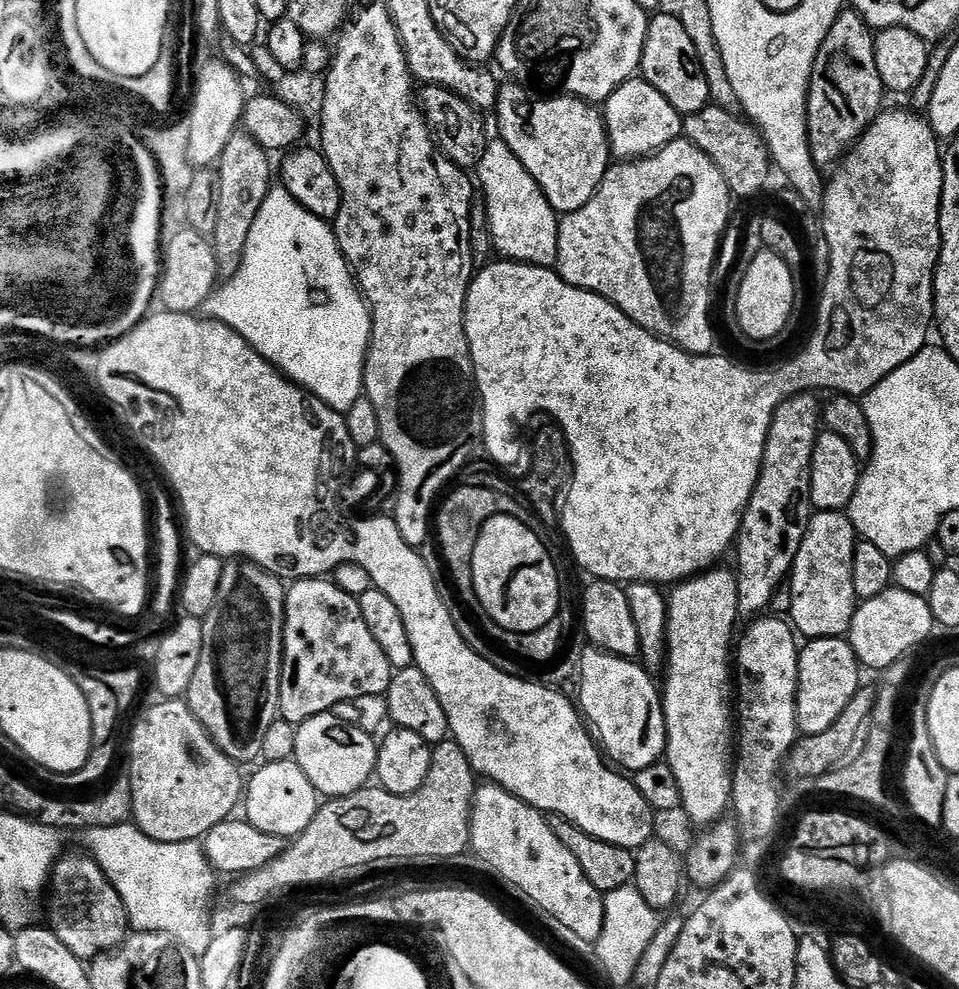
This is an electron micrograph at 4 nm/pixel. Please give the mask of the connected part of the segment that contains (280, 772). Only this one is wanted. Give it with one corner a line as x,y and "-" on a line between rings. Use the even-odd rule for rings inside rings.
295,759
282,762
261,763
252,780
247,781
246,795
242,800
242,812
249,824
266,834
274,834
281,838
295,838
300,836
310,826
316,817
322,800
316,787
306,778
304,771
296,765

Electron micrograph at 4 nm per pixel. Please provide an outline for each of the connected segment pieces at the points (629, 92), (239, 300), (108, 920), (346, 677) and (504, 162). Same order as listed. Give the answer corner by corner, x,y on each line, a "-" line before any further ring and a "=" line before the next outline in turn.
642,78
627,80
603,105
604,126
608,130
608,147
613,157
624,162
651,157
681,139
684,116
654,86
=
274,186
266,194
266,202
262,202
262,210
258,210
258,218
254,218
250,238
246,238
242,266
238,270
238,274
234,274
234,278
223,281
212,293
212,304
208,304
208,312
213,314
213,320
230,326
242,338
246,338
246,342
254,351
262,354
262,358
269,360
292,383
299,384
305,392
315,396
317,400
326,402
336,412
347,414
350,406
354,406
354,402
362,399
364,361
368,358
368,343
372,340
372,314
368,310
368,301
364,299
364,293
360,291
360,285
357,284
352,271
352,265
342,254
333,225
322,219
321,216
315,216
313,212
302,207
282,186
=
69,854
61,855
60,859
56,861
55,868
51,869
51,881
50,881
50,900
52,896
52,921
50,921
50,927
52,931
58,934
58,938
62,938
62,942
66,942
66,946
70,946
70,950
79,960
85,962
95,961
96,957
103,956
117,948
124,943
126,937
130,932
130,925
128,923
128,915
124,909
124,903
122,898
118,894
118,890
114,890
114,886
106,878
106,874
98,866
98,862
93,860
91,855
83,854
84,856
68,856
=
331,579
297,580
287,585
284,593
284,661
280,675
279,719
300,725
315,716
328,714
338,703
360,702
363,696
383,697
392,684
392,663
374,642
366,618
362,618
360,601
346,594
=
496,138
489,143
486,154
482,154
478,173
488,207
489,230
495,251
518,264
552,268
558,254
560,220
530,170
518,162
508,144

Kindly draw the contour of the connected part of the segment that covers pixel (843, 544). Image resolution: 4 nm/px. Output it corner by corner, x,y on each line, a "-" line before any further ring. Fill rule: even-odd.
820,510
813,515
804,535
802,550
798,550
798,558
794,562
790,577
790,585
792,584
792,616
790,615
790,620
795,631
801,637
813,640
823,636
843,637
847,633
848,627
852,625
858,603
854,590
854,578
852,577
857,543
858,537
854,526
843,511
826,512

